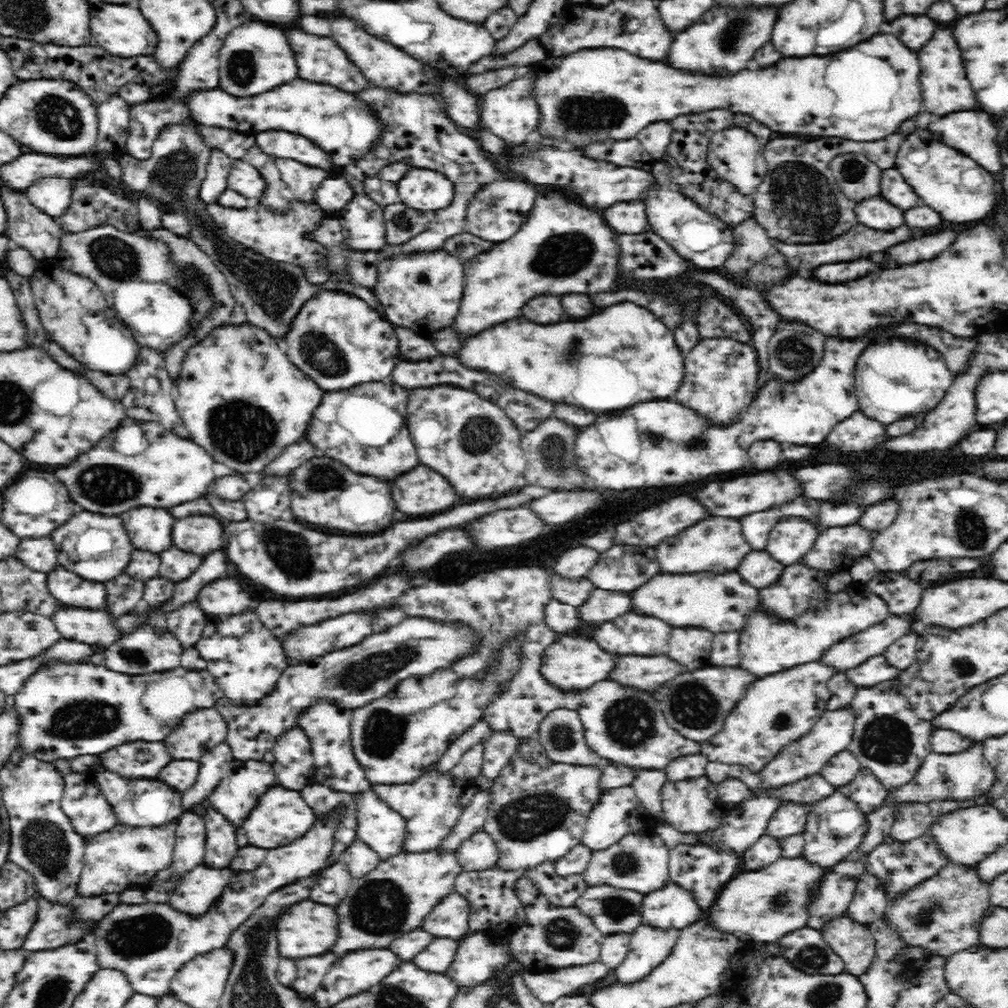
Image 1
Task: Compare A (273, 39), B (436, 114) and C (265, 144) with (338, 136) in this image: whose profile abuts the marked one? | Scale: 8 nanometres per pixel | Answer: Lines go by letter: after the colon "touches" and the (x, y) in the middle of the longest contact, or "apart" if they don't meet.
A: touches (254, 95)
B: touches (379, 140)
C: touches (300, 136)

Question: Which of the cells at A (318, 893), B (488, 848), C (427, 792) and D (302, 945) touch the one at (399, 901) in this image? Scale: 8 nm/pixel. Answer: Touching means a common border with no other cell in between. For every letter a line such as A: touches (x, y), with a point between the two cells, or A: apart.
A: touches (346, 894)
B: touches (459, 860)
C: touches (421, 851)
D: touches (334, 945)

